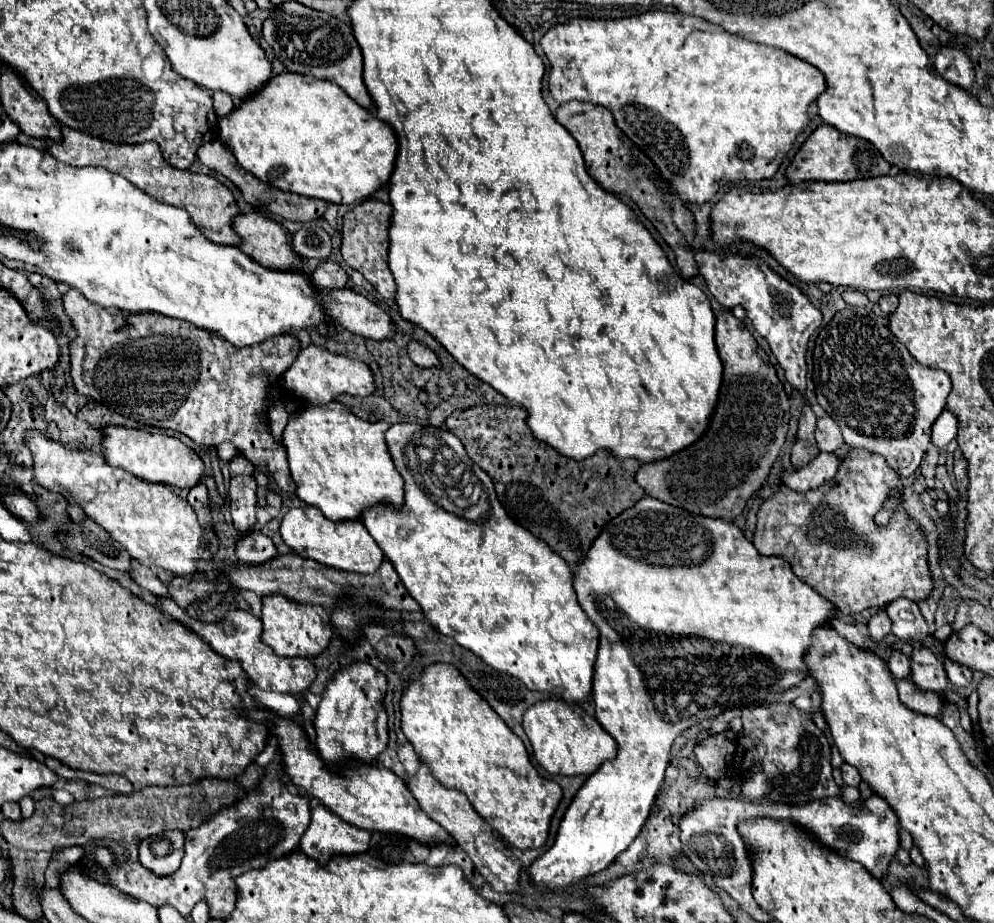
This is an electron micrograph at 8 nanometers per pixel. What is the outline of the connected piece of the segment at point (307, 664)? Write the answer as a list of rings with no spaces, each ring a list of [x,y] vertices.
[[[159,597],[161,601],[161,609],[181,621],[181,625],[187,625],[191,631],[199,633],[199,637],[209,643],[209,647],[213,651],[217,651],[217,655],[225,657],[225,659],[233,659],[233,661],[239,661],[241,663],[241,669],[247,673],[249,681],[253,685],[259,685],[261,689],[267,689],[267,691],[275,691],[275,693],[303,693],[315,679],[315,667],[311,663],[311,659],[303,659],[303,657],[293,657],[293,659],[283,659],[283,657],[277,657],[273,653],[271,647],[267,647],[263,641],[261,641],[261,619],[255,617],[253,613],[249,611],[229,611],[221,621],[217,623],[201,623],[197,619],[191,619],[173,599],[167,599],[167,597]]]

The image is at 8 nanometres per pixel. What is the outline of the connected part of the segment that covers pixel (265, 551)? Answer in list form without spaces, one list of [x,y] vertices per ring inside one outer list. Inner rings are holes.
[[[259,531],[247,533],[237,543],[237,557],[239,557],[239,561],[243,561],[247,565],[261,565],[265,561],[271,561],[277,555],[279,553],[277,553],[277,547],[273,545],[273,541]]]

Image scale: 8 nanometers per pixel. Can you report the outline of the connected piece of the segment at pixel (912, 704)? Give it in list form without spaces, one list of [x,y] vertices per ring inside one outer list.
[[[895,679],[895,683],[897,683],[899,699],[903,705],[907,705],[909,709],[923,713],[923,715],[931,715],[931,717],[941,715],[943,701],[939,699],[939,695],[935,691],[917,689],[917,685],[913,685],[913,681],[909,681],[909,679]]]

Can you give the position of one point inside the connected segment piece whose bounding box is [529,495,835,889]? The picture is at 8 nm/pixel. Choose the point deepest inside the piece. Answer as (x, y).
(716, 626)

